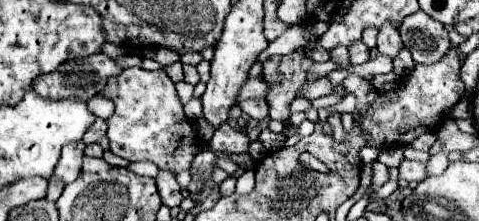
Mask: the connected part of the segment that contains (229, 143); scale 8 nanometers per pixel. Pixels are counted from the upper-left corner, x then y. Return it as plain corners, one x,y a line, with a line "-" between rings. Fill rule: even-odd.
224,123
220,129
214,131
210,139
210,147
216,153
226,153
226,155
242,155
248,153
250,139
238,129
232,129
228,123

